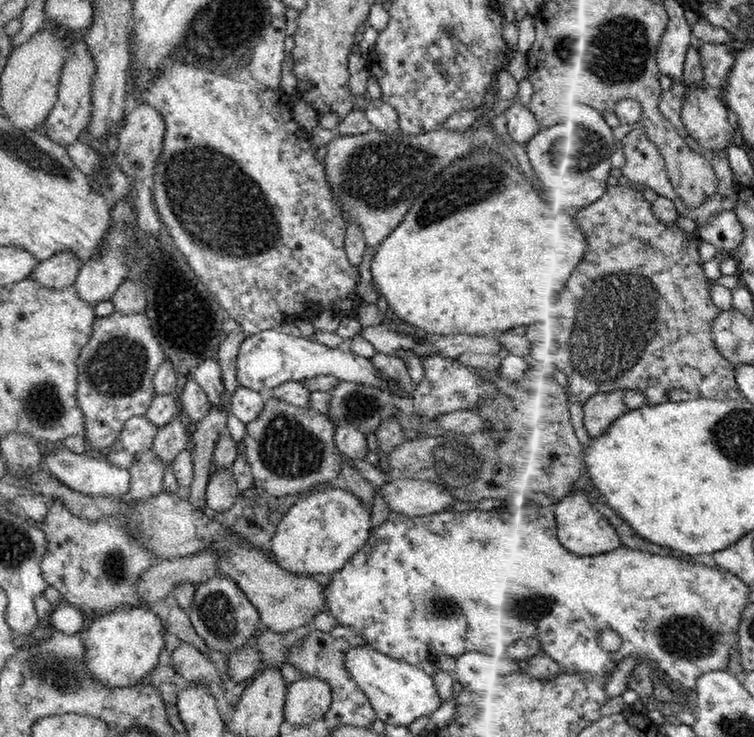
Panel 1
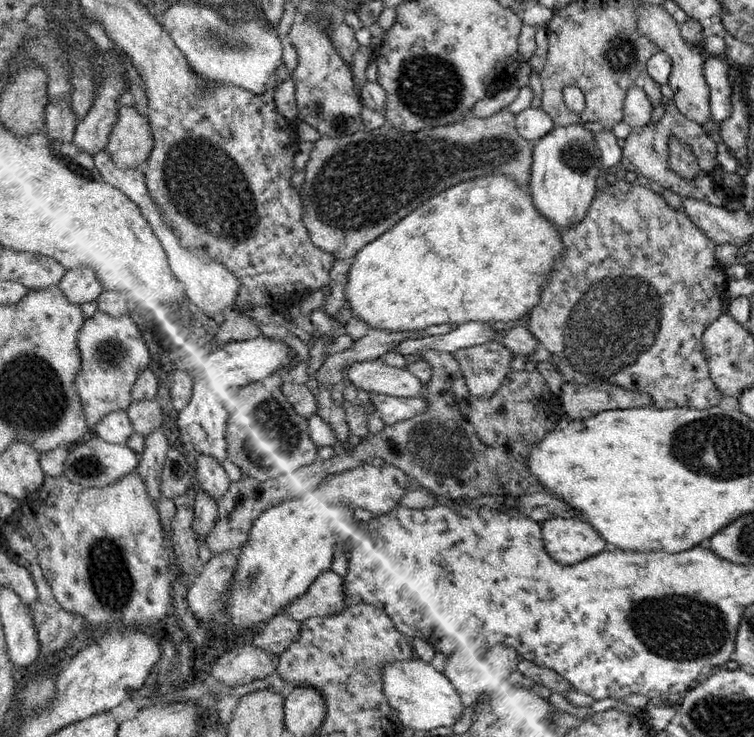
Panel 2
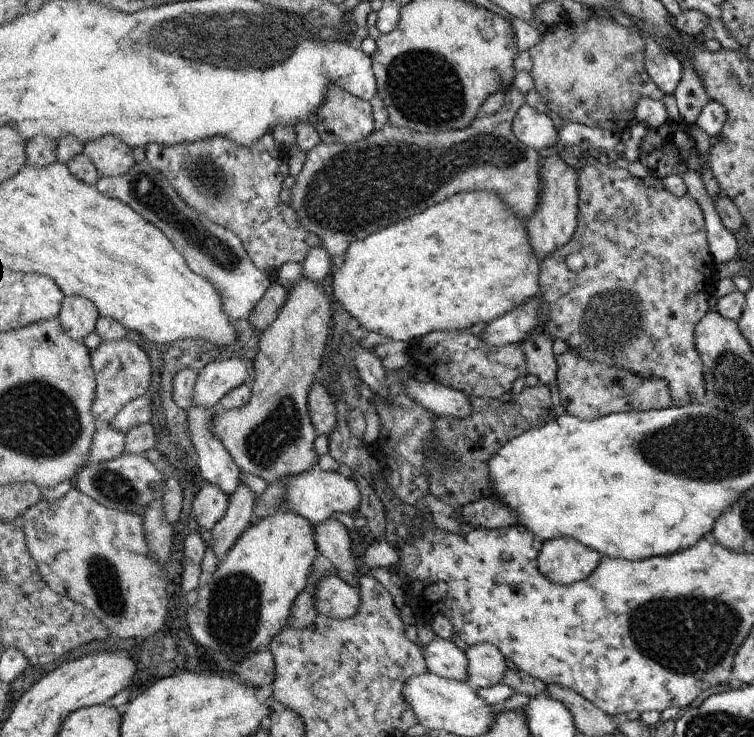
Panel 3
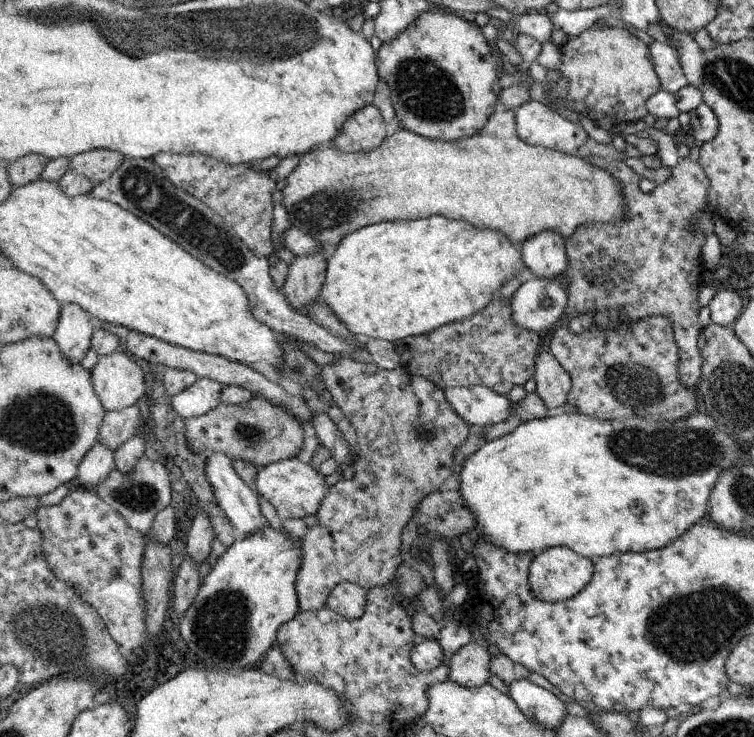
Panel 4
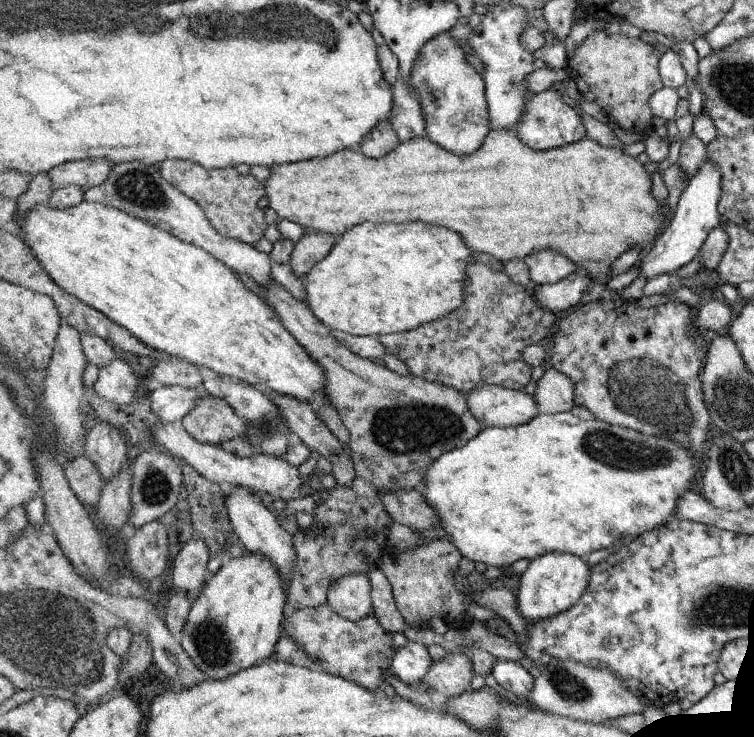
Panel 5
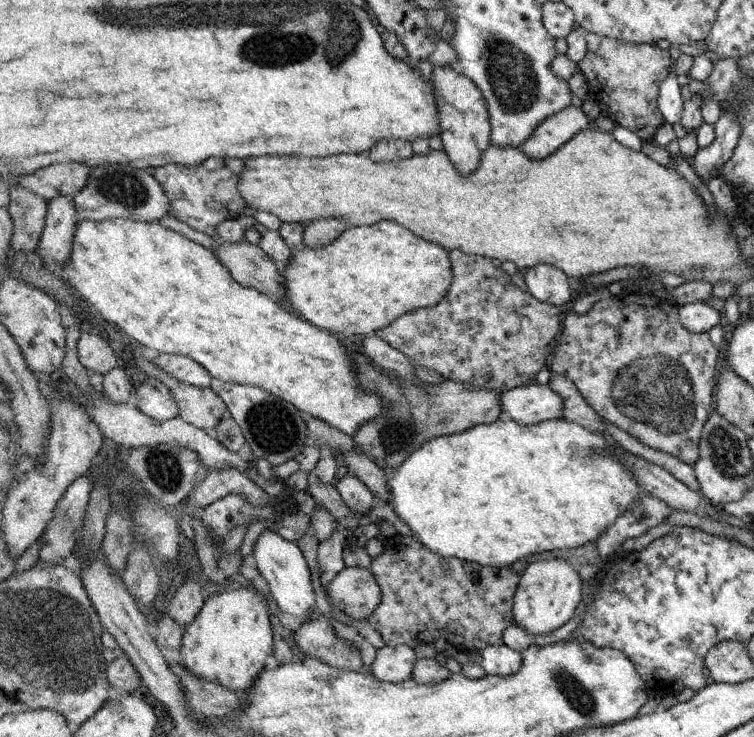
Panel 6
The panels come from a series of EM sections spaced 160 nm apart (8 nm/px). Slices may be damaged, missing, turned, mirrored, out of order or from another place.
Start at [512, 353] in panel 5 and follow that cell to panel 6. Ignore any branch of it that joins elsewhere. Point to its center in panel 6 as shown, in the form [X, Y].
[488, 333]

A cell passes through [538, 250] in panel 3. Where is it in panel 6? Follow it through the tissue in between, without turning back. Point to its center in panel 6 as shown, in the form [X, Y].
[548, 284]

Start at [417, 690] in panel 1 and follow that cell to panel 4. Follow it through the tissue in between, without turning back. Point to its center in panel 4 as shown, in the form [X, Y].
[484, 716]

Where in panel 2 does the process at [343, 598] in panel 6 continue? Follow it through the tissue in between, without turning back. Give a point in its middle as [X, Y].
[329, 597]

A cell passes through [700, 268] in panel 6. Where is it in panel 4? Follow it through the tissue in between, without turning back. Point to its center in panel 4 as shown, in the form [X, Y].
[496, 181]

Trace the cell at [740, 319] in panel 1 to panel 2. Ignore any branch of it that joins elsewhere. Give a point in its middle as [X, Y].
[732, 356]

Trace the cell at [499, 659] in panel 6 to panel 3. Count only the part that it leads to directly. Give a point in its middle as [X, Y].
[551, 724]

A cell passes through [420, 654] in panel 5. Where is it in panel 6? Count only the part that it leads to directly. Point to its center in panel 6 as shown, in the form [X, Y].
[393, 664]

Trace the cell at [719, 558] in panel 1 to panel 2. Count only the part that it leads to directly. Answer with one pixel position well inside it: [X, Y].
[753, 542]

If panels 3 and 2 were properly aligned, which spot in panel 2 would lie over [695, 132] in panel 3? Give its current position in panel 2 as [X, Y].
[696, 130]

